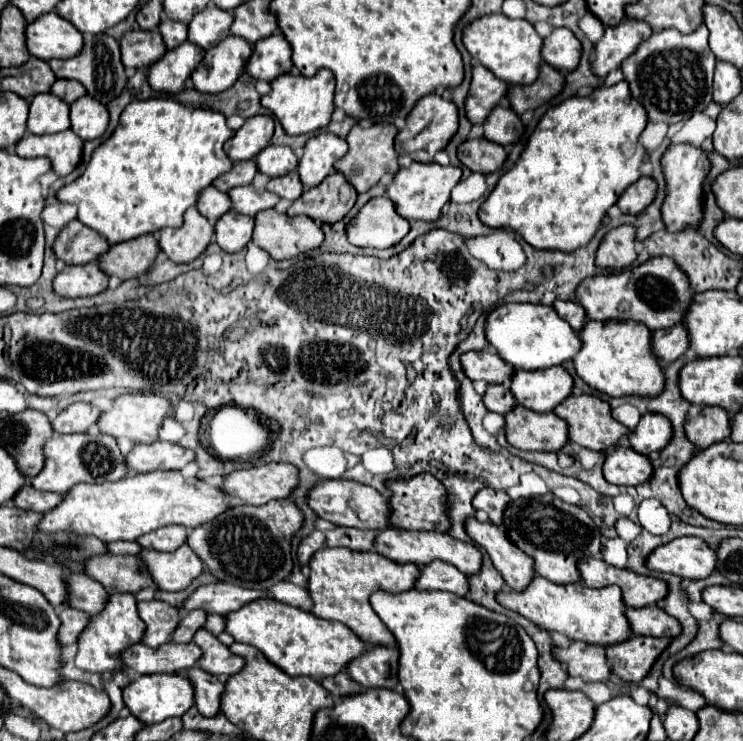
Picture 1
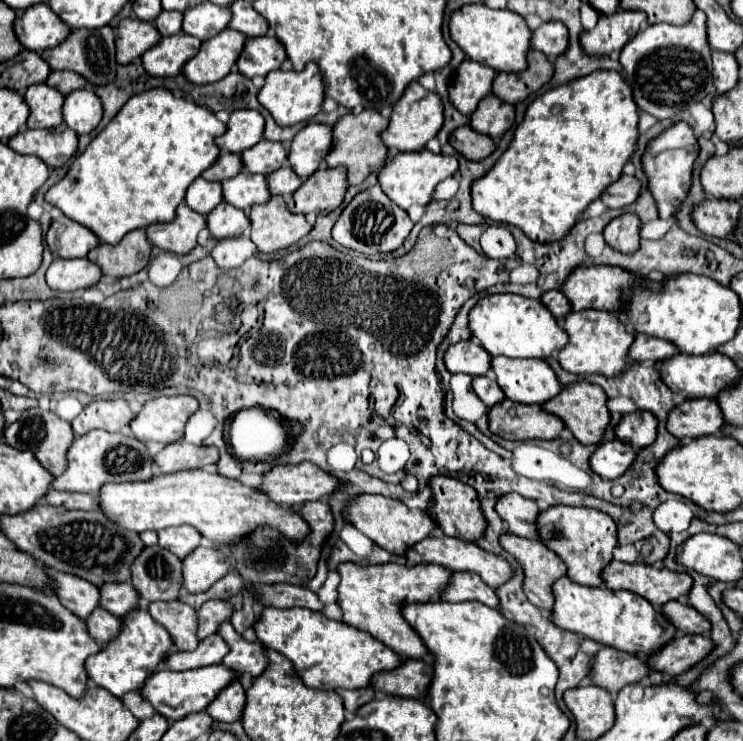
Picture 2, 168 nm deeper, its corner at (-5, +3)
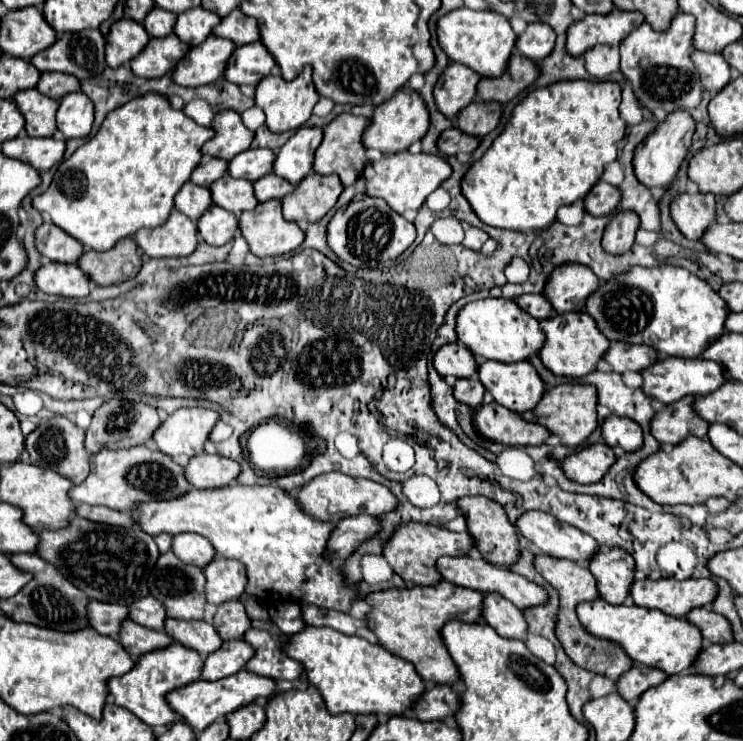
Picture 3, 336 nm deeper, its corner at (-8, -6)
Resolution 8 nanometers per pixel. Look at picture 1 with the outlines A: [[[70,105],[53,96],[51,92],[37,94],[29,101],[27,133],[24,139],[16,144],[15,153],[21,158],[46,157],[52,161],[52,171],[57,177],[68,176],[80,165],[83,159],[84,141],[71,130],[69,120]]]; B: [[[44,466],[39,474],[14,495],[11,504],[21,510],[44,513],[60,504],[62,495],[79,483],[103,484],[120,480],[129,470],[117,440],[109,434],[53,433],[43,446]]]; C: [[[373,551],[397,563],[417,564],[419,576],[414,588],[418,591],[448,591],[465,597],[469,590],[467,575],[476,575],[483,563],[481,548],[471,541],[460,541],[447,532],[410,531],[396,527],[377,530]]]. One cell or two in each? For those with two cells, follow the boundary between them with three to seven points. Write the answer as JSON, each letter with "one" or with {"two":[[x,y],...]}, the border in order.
{"A":{"two":[[70,129],[60,130],[55,133],[27,133]]},"B":{"two":[[29,482],[37,489],[56,491],[60,494]]},"C":{"two":[[419,566],[423,563],[441,559],[452,563],[466,575]]}}

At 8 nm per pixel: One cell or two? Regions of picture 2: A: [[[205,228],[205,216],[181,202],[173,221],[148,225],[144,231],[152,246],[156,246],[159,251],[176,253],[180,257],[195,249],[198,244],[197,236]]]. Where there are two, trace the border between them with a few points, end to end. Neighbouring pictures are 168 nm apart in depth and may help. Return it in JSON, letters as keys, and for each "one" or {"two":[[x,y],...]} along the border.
{"A":"one"}

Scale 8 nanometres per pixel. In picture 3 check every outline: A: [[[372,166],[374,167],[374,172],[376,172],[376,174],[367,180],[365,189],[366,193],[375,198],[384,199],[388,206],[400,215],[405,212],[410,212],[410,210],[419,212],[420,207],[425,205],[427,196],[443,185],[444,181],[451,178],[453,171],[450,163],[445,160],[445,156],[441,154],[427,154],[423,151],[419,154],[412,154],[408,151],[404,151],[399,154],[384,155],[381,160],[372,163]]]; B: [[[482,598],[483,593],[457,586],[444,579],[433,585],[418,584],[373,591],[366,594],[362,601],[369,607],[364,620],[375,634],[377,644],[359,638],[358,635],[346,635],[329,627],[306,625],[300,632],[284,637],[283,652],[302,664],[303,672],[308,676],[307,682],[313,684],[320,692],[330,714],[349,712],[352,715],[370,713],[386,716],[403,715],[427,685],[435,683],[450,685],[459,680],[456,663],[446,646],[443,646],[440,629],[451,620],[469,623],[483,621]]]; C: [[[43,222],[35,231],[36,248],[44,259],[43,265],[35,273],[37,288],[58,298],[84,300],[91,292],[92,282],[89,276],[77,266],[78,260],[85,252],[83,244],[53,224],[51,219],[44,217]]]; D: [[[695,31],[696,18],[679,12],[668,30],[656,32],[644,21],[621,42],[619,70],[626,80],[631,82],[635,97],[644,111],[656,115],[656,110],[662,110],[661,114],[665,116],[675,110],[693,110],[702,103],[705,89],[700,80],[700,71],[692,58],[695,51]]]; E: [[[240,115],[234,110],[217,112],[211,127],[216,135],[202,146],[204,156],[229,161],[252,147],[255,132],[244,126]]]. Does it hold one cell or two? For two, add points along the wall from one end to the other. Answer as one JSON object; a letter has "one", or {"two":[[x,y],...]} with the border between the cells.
{"A":"one","B":{"two":[[377,642],[385,649],[406,659],[426,685]]},"C":{"two":[[44,260],[60,262],[76,263]]},"D":"one","E":"one"}

